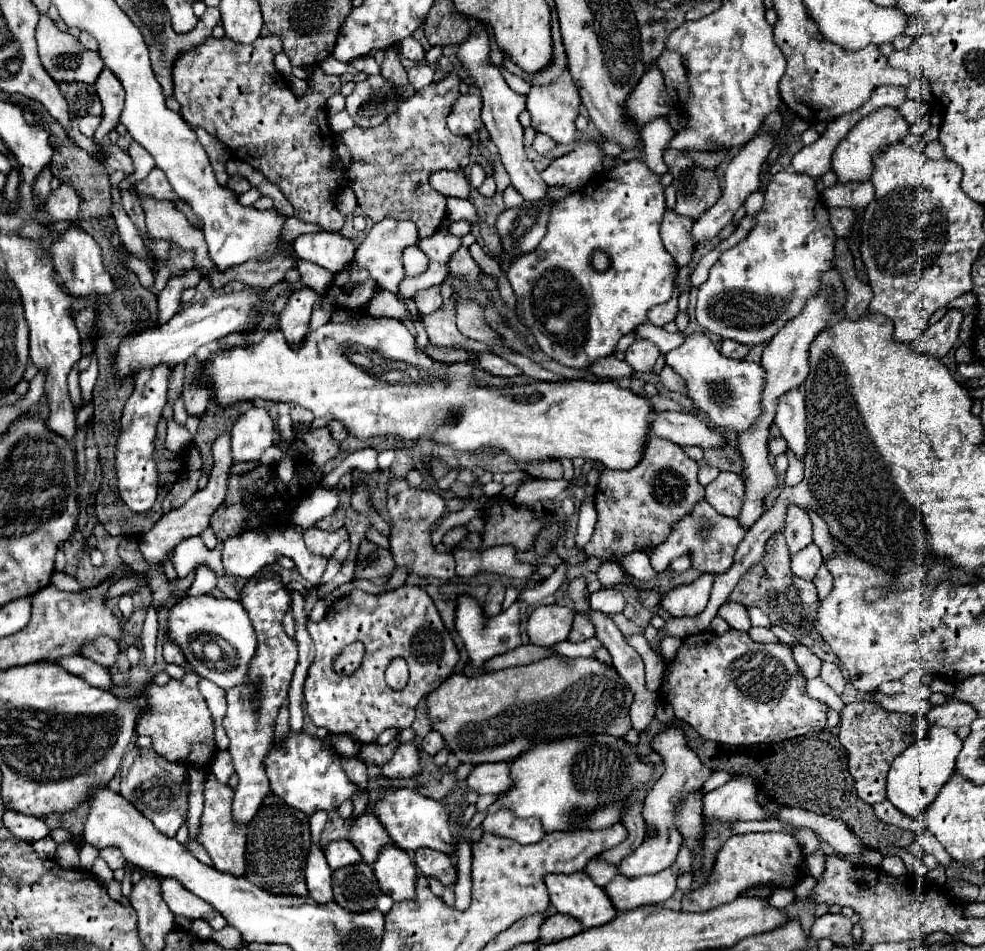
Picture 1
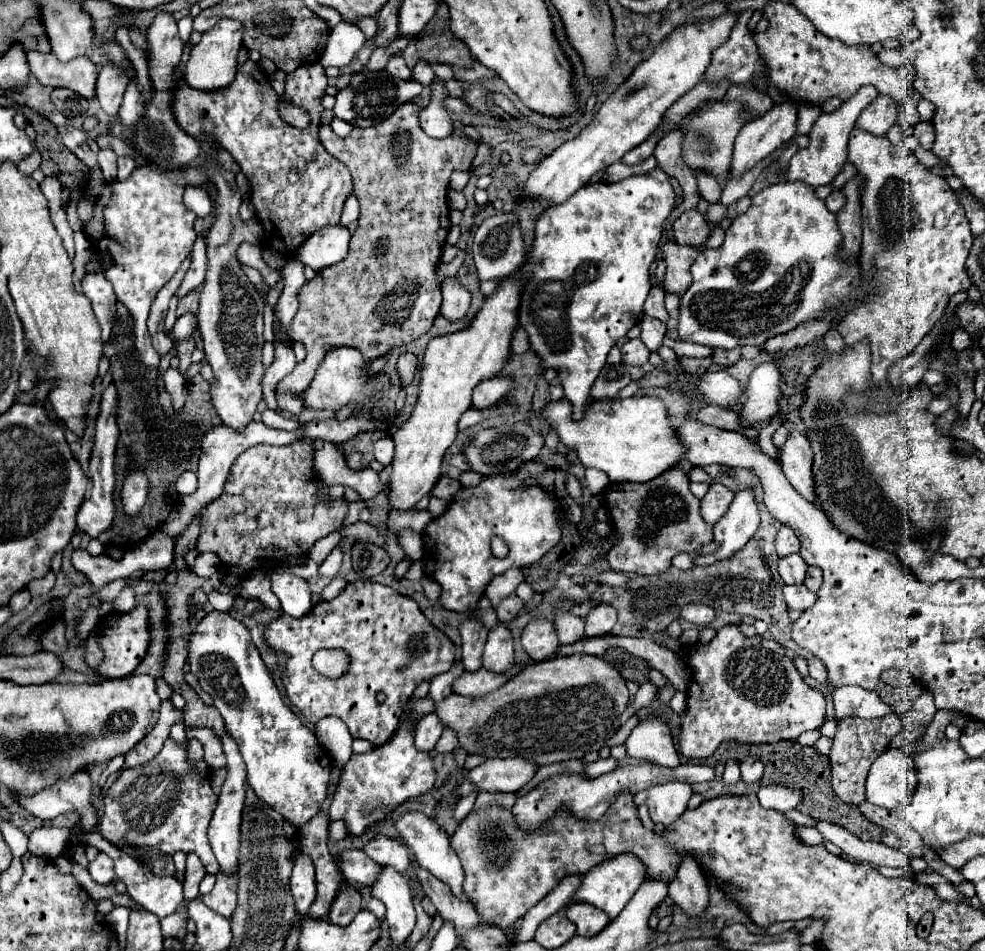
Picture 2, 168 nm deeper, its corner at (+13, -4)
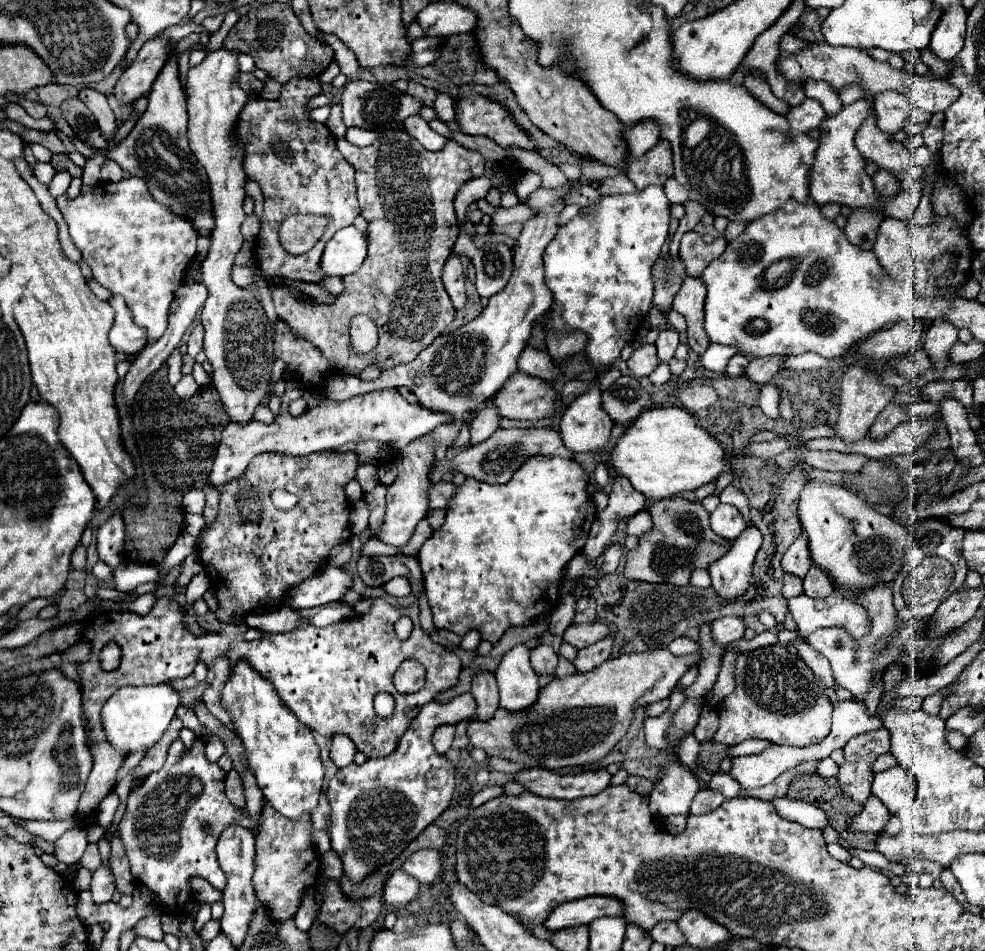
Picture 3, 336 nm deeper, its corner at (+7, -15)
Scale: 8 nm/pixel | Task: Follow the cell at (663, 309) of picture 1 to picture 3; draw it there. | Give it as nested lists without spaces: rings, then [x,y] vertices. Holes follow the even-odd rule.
[[[663,330],[655,342],[657,356],[661,362],[669,362],[675,354],[675,348],[679,346],[679,334],[675,330]]]

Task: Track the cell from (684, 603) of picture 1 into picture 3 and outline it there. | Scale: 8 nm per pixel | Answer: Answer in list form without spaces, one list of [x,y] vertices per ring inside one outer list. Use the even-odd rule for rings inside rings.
[[[727,616],[727,618],[719,618],[719,620],[711,622],[711,638],[723,646],[739,640],[743,636],[743,632],[745,632],[743,620],[735,618],[735,616]]]

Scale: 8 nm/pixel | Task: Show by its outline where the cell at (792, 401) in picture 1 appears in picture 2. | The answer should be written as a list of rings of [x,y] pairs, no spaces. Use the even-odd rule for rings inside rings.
[[[785,421],[785,427],[789,427],[793,433],[789,441],[783,445],[779,461],[785,469],[785,475],[789,483],[813,505],[819,505],[817,493],[815,493],[815,481],[813,481],[813,451],[809,445],[809,439],[799,431],[797,423]]]

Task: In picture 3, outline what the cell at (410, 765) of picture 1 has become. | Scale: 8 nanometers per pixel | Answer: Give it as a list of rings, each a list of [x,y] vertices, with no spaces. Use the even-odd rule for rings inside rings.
[[[471,692],[455,696],[447,704],[425,704],[393,754],[387,758],[349,764],[333,776],[327,788],[331,804],[331,848],[343,858],[343,870],[353,880],[363,880],[375,866],[391,862],[401,850],[417,838],[451,802],[455,790],[455,770],[445,756],[439,756],[431,744],[433,728],[439,724],[457,724],[475,716],[475,698]]]

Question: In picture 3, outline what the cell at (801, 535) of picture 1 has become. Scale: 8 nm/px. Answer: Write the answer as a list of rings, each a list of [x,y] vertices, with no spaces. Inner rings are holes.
[[[801,536],[797,538],[789,550],[785,552],[783,560],[781,560],[781,566],[785,572],[791,572],[795,576],[805,576],[811,568],[811,556],[809,556],[809,546],[807,546],[807,538]]]

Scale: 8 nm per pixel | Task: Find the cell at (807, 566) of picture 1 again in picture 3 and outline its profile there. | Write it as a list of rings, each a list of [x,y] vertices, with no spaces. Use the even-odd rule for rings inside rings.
[[[785,574],[785,584],[783,584],[783,590],[781,594],[789,600],[793,596],[801,596],[803,594],[803,580],[799,576],[793,576],[793,574]]]

